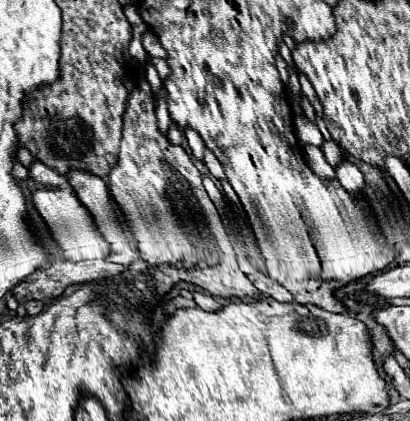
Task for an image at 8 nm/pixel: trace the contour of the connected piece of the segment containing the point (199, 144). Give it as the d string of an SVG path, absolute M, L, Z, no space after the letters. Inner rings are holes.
M185 129L185 139L187 139L187 151L195 157L195 159L203 159L203 151L205 151L205 143L203 139L193 131L193 129Z

